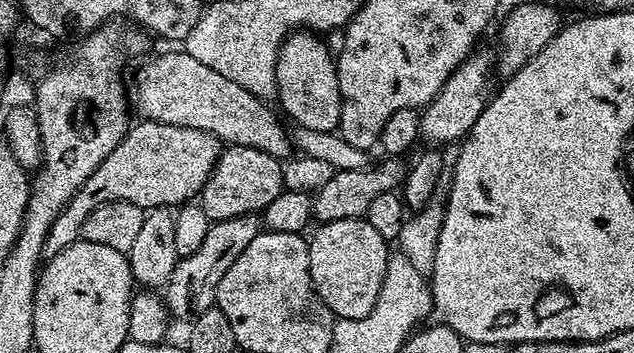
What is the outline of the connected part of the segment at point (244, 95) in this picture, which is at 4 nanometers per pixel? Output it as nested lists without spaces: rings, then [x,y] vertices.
[[[177,51],[177,53],[160,53],[157,57],[151,57],[149,56],[143,62],[145,65],[136,73],[134,105],[135,108],[136,105],[140,108],[139,116],[141,118],[158,123],[170,123],[178,127],[194,127],[198,131],[212,133],[222,143],[254,147],[258,151],[266,151],[271,157],[284,159],[289,156],[289,130],[287,128],[284,130],[285,122],[278,116],[275,108],[272,110],[268,106],[267,100],[250,95],[250,91],[246,91],[246,87],[238,87],[238,83],[226,79],[226,75],[218,75],[218,71],[205,67],[199,59],[194,59],[194,55],[189,53]]]

